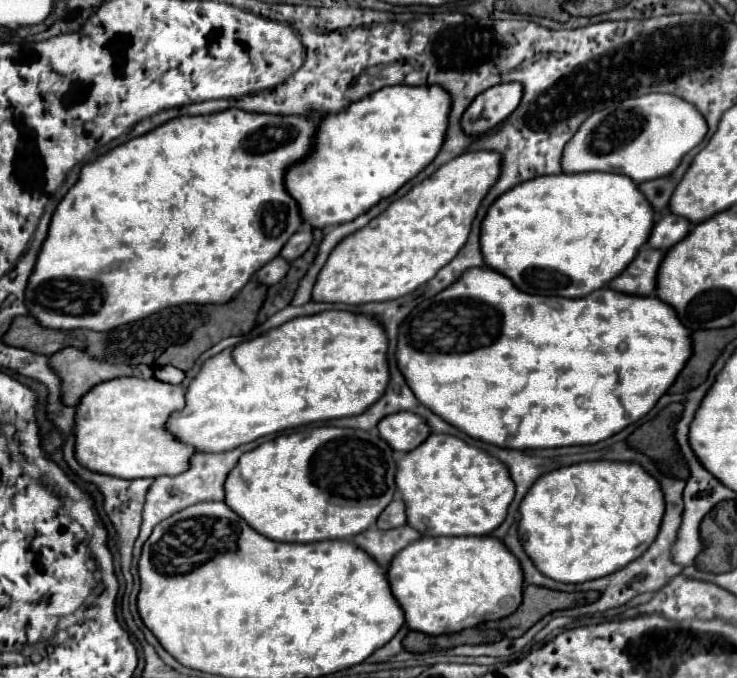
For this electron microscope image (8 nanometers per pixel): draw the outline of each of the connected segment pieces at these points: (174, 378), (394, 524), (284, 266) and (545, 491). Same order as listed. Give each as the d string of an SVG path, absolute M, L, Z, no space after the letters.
M160 366L160 368L154 368L154 378L168 384L180 384L184 380L184 372L174 366Z
M394 498L390 506L384 508L384 512L380 514L376 526L380 530L392 530L392 528L398 528L398 526L404 526L406 524L406 512L404 512L404 504L400 498Z
M278 256L278 258L274 258L272 262L268 262L266 266L260 268L260 270L256 272L256 278L258 278L258 282L262 282L264 286L274 286L286 272L288 272L288 262Z
M594 460L564 466L540 476L536 486L528 490L528 498L520 502L518 510L518 528L530 528L524 552L532 558L538 572L556 582L580 584L608 576L646 552L654 542L664 516L664 496L660 484L638 464Z

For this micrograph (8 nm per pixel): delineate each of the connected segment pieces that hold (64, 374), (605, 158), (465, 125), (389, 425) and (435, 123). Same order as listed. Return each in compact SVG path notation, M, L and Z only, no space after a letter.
M64 348L50 358L52 370L56 370L56 376L60 378L62 388L62 404L64 406L76 406L78 400L96 384L120 376L138 376L138 378L150 378L152 368L150 366L116 366L106 364L100 360L90 358L86 352L78 348Z
M644 94L638 98L628 98L624 102L618 102L610 108L598 110L596 114L588 116L580 130L570 138L568 146L562 154L562 172L612 172L632 178L636 184L644 184L648 180L656 180L662 176L668 176L676 170L680 160L702 142L706 136L708 126L702 114L684 102L678 96L672 94Z
M518 82L498 84L488 92L474 98L474 102L462 114L462 130L468 136L482 136L504 122L520 104L522 86Z
M412 412L384 416L378 422L378 430L380 430L380 438L384 438L388 446L392 446L396 452L414 450L430 434L430 428L426 426L426 422Z
M388 86L358 102L352 102L338 114L328 114L328 118L316 126L310 154L300 160L300 164L292 164L284 176L284 186L298 202L302 222L324 230L328 226L350 222L370 210L382 198L392 196L400 186L422 172L438 154L446 136L448 110L450 96L440 86Z

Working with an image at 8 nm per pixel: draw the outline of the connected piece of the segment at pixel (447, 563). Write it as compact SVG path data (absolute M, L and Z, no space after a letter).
M422 536L400 550L388 566L390 590L404 612L406 626L430 636L452 634L516 612L522 602L522 568L508 548L492 536Z

